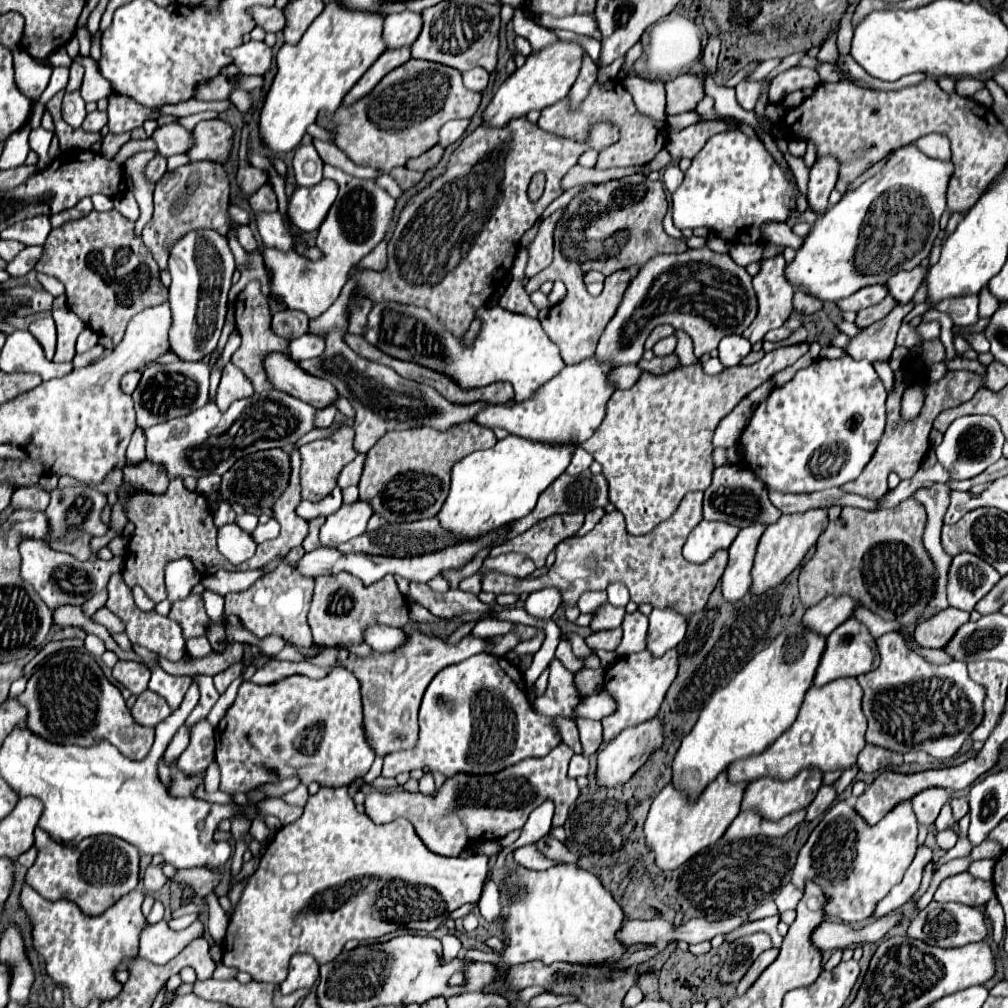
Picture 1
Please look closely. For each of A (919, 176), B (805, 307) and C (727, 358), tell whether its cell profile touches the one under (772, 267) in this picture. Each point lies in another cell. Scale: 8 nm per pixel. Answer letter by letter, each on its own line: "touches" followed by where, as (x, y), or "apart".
A: touches (786, 276)
B: touches (792, 302)
C: touches (747, 339)

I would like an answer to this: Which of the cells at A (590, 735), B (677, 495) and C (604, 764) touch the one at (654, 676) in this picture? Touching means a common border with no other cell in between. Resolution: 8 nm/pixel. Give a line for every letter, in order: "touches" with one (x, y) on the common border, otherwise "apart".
A: touches (602, 731)
B: apart
C: touches (632, 725)

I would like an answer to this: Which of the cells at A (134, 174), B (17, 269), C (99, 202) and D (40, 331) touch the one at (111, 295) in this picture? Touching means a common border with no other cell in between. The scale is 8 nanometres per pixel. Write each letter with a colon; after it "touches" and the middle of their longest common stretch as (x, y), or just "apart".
A: touches (134, 230)
B: touches (39, 257)
C: touches (103, 211)
D: apart

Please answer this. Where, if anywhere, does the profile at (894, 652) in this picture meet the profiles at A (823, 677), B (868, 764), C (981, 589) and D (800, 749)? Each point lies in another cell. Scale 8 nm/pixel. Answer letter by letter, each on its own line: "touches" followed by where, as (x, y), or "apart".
A: touches (877, 663)
B: touches (885, 748)
C: apart
D: touches (862, 708)

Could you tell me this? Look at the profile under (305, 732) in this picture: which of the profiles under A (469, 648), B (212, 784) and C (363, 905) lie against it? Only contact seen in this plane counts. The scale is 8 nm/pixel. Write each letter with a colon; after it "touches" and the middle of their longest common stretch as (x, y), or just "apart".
A: touches (361, 706)
B: touches (220, 773)
C: touches (334, 787)

